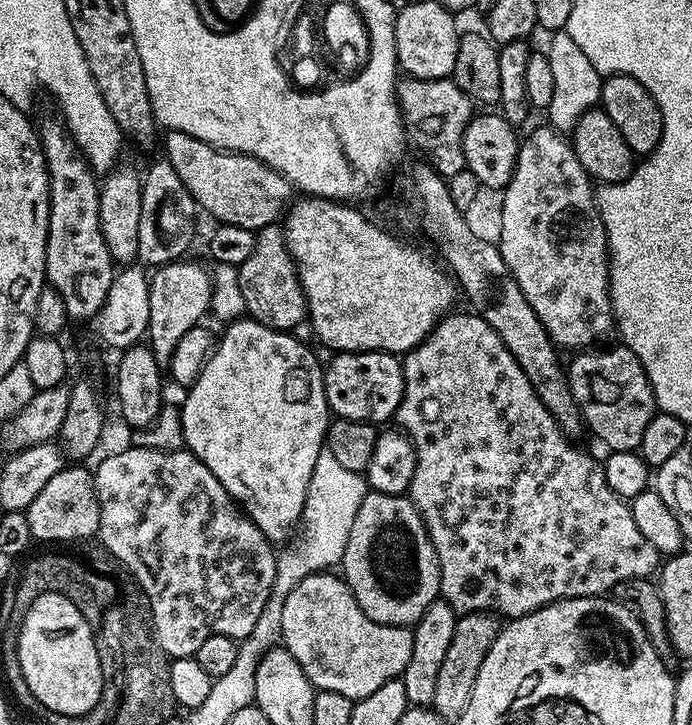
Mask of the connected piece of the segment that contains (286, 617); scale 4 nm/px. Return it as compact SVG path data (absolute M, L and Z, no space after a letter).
M314 572L286 594L280 639L313 688L334 690L334 694L346 694L355 702L403 673L406 662L410 662L412 634L408 628L374 622L358 606L343 579L332 575L336 574Z

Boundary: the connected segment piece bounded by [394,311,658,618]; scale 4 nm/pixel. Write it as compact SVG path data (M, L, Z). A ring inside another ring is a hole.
M471 311L458 312L441 320L436 329L417 348L411 348L403 353L404 393L394 417L395 423L400 423L397 425L412 439L416 451L414 478L406 495L420 511L420 516L424 519L424 528L428 531L428 537L432 539L432 545L438 554L439 599L445 600L457 614L491 612L500 618L515 618L559 600L583 596L603 597L604 592L611 593L622 582L651 577L658 568L656 548L642 534L642 530L638 530L631 507L621 500L618 494L614 494L614 490L610 490L604 477L603 463L599 459L595 460L590 453L575 448L568 441L571 440L569 433L560 427L558 421L550 414L550 410L542 404L538 394L534 394L530 378L522 374L522 366L518 366L514 354L510 354L510 350L504 345L502 338L498 338L496 331L479 314L473 314Z

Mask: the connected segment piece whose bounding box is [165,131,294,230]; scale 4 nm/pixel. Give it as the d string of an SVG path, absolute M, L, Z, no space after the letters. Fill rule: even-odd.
M181 131L168 132L165 137L167 160L174 166L176 174L180 176L180 180L184 182L185 188L197 205L203 211L205 208L213 216L213 221L259 230L268 224L277 223L285 215L293 199L294 185L281 172L275 172L269 164L263 164L252 156L240 155L237 152L220 151L207 145L206 142L194 139L193 136L182 134Z

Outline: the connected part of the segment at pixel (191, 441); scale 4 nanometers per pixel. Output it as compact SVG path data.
M265 324L259 325L260 332L240 332L236 336L236 344L217 343L211 356L204 362L204 368L198 374L197 380L187 389L184 404L180 408L182 430L184 431L184 448L194 453L199 460L222 482L222 486L232 495L233 500L254 521L258 530L273 542L284 542L297 531L300 519L306 506L306 490L310 486L310 474L314 470L314 462L318 462L318 454L326 447L326 437L330 423L330 409L326 402L324 389L324 368L321 361L316 359L311 347L298 342L295 334L288 330L271 328Z

